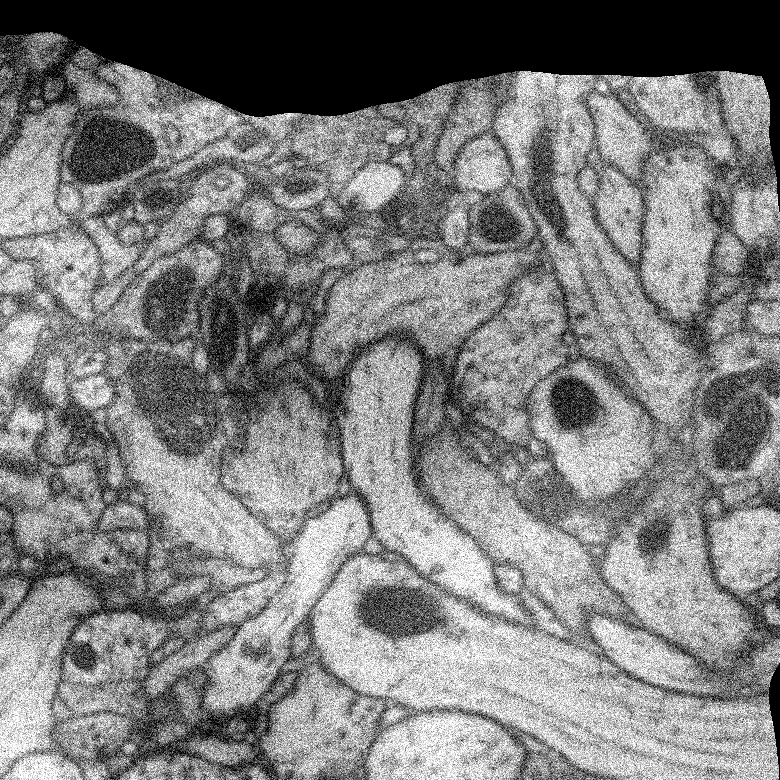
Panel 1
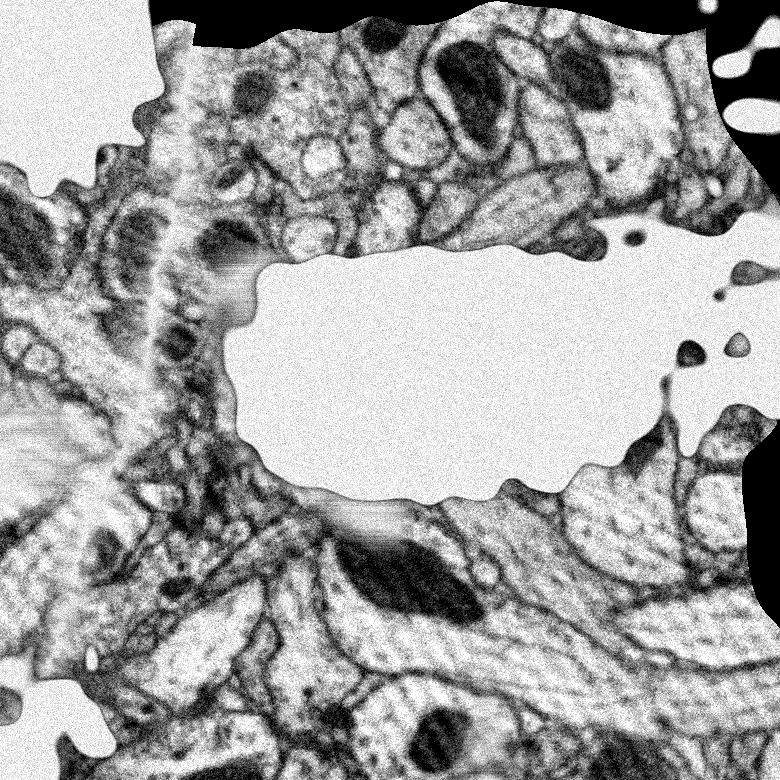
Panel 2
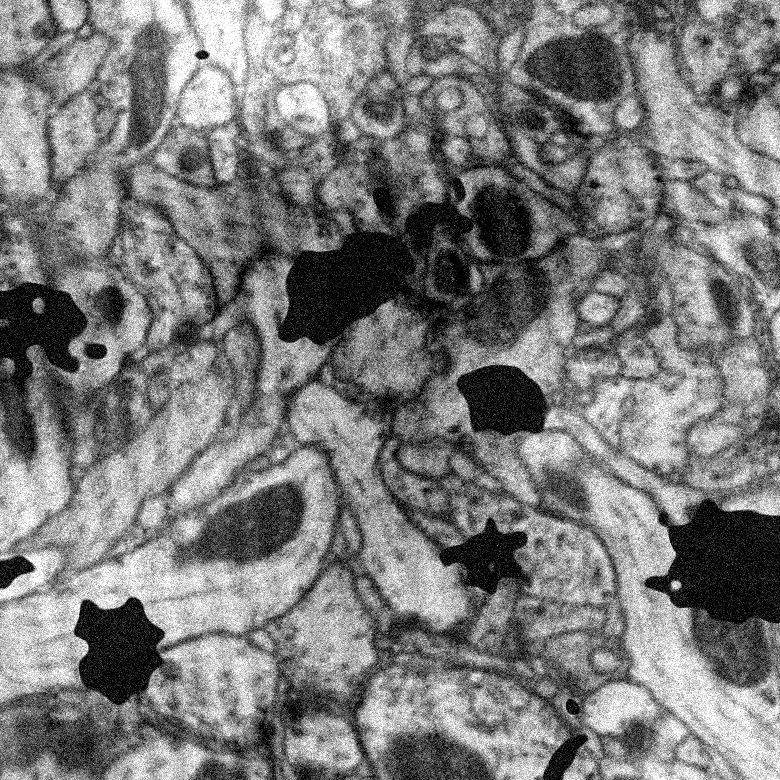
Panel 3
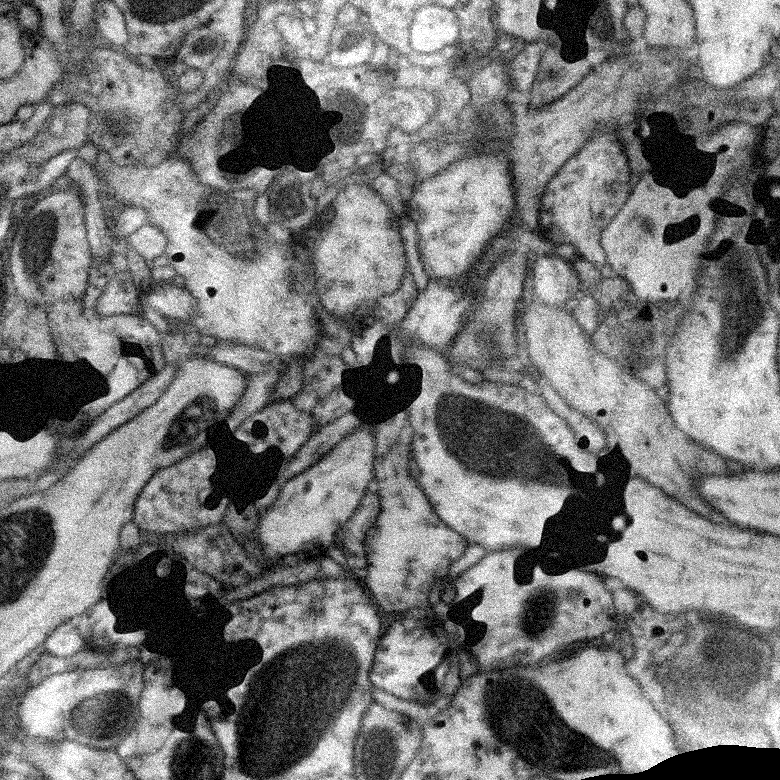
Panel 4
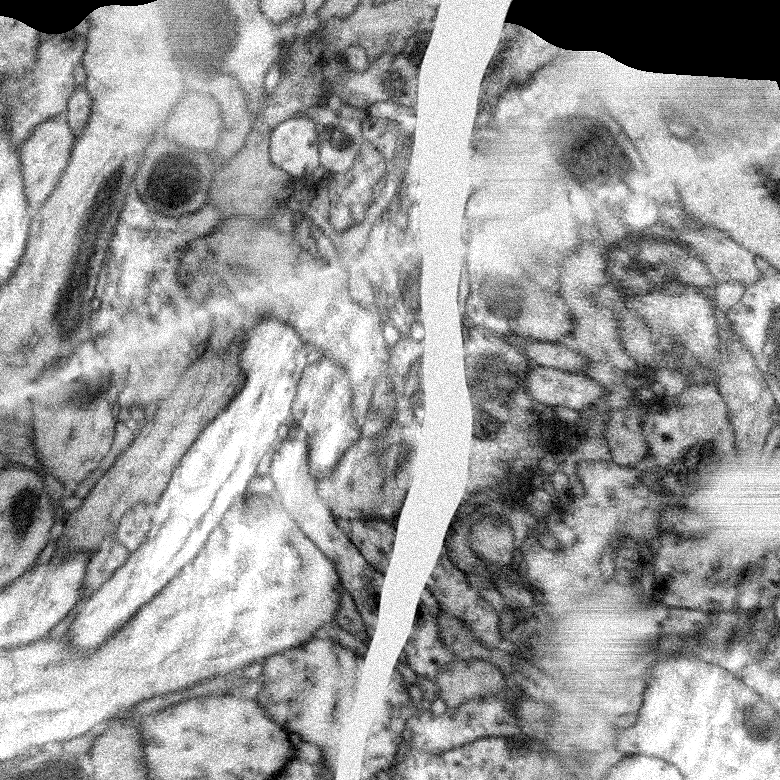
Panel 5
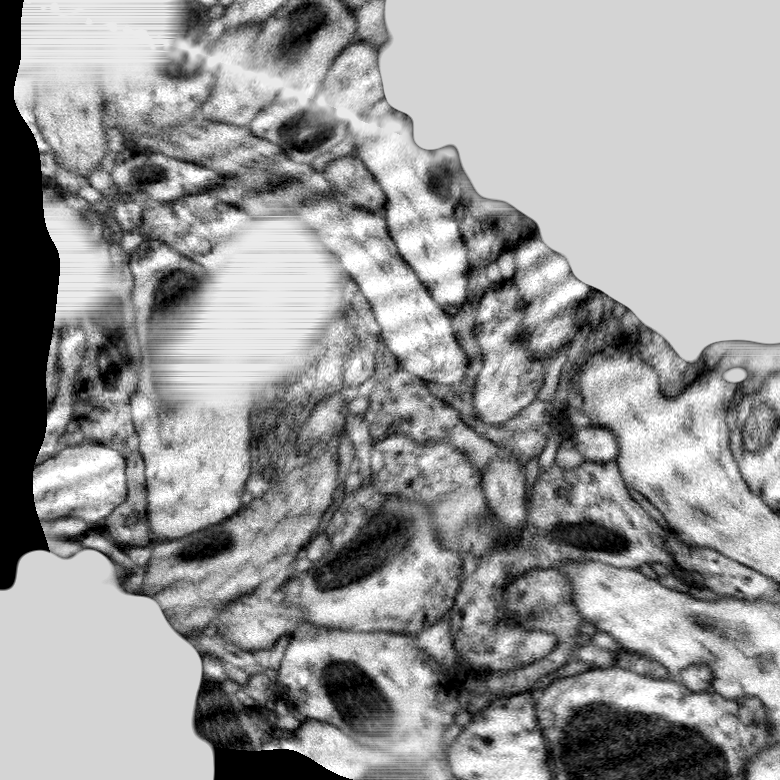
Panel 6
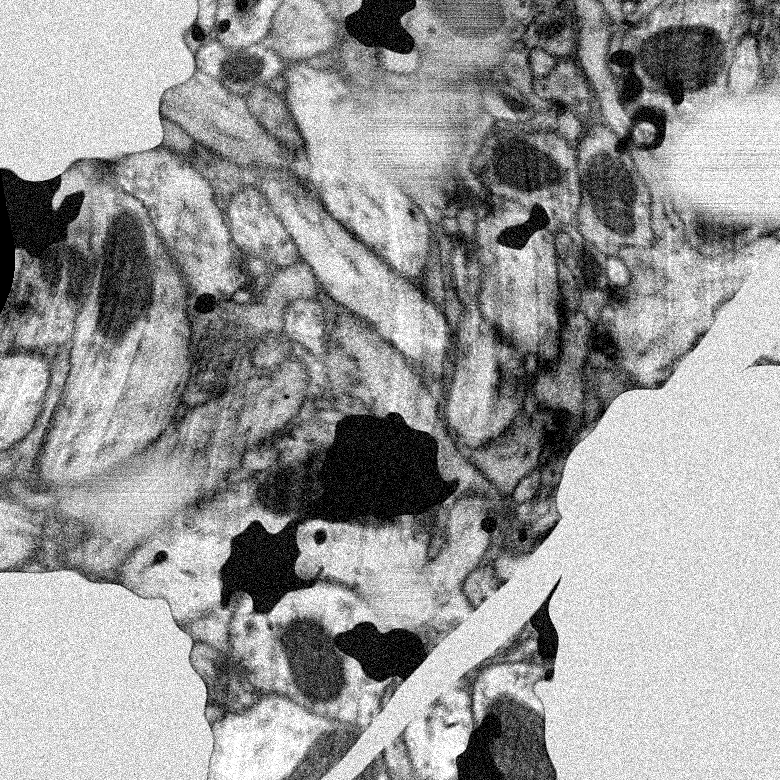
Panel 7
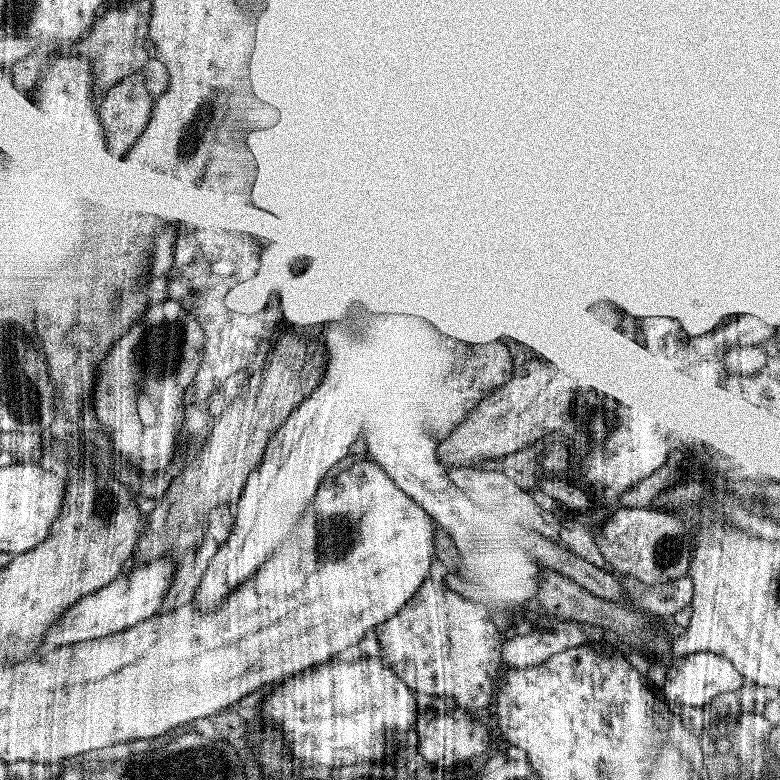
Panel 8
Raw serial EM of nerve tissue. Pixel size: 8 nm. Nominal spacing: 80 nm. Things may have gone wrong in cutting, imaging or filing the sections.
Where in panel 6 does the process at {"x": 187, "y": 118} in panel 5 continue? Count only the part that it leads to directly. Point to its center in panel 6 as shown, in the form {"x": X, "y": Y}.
{"x": 359, "y": 80}

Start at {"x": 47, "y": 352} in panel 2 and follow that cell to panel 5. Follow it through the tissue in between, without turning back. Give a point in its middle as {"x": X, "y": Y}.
{"x": 552, "y": 387}

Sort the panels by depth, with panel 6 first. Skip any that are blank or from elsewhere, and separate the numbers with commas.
6, 7, 2, 4, 3, 1, 8, 5

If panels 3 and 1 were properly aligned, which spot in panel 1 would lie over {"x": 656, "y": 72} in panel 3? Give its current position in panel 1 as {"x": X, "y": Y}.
{"x": 41, "y": 146}

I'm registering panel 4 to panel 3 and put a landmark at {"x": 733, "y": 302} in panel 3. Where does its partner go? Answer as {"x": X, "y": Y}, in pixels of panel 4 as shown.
{"x": 30, "y": 236}

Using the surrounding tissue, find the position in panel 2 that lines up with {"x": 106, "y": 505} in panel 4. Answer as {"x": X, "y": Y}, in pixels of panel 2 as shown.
{"x": 13, "y": 618}

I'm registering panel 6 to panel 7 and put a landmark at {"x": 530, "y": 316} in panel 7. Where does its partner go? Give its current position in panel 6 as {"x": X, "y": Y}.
{"x": 547, "y": 339}

